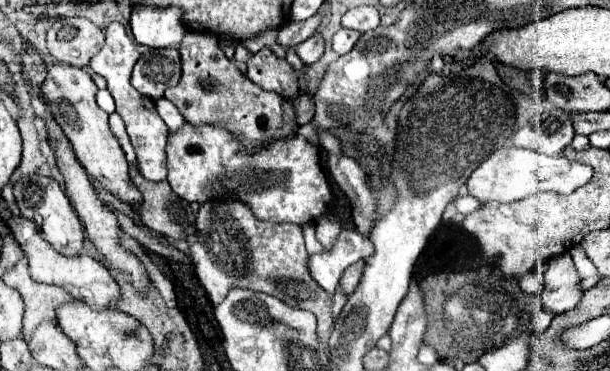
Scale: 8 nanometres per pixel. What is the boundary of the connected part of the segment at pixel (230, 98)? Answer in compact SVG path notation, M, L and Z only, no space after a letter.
M189 32L181 46L183 76L177 86L167 88L165 98L171 100L191 126L211 124L229 130L249 154L267 146L271 140L287 140L297 134L297 114L291 98L267 92L251 82L239 68L227 60L213 34Z

